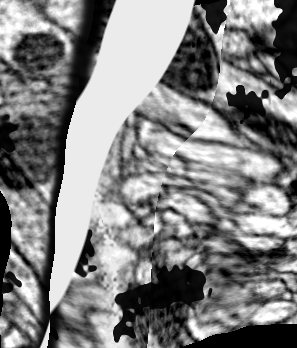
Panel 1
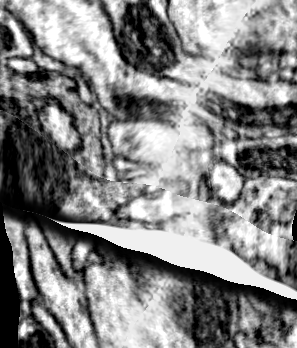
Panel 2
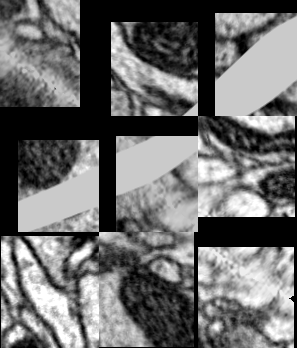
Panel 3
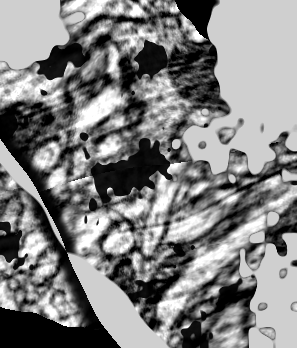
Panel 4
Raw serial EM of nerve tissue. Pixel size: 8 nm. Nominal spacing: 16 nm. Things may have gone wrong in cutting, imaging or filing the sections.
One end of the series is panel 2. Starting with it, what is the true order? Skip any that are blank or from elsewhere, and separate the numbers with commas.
2, 3, 4, 1

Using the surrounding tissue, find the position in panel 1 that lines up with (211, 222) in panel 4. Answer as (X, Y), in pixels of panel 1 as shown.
(168, 136)

